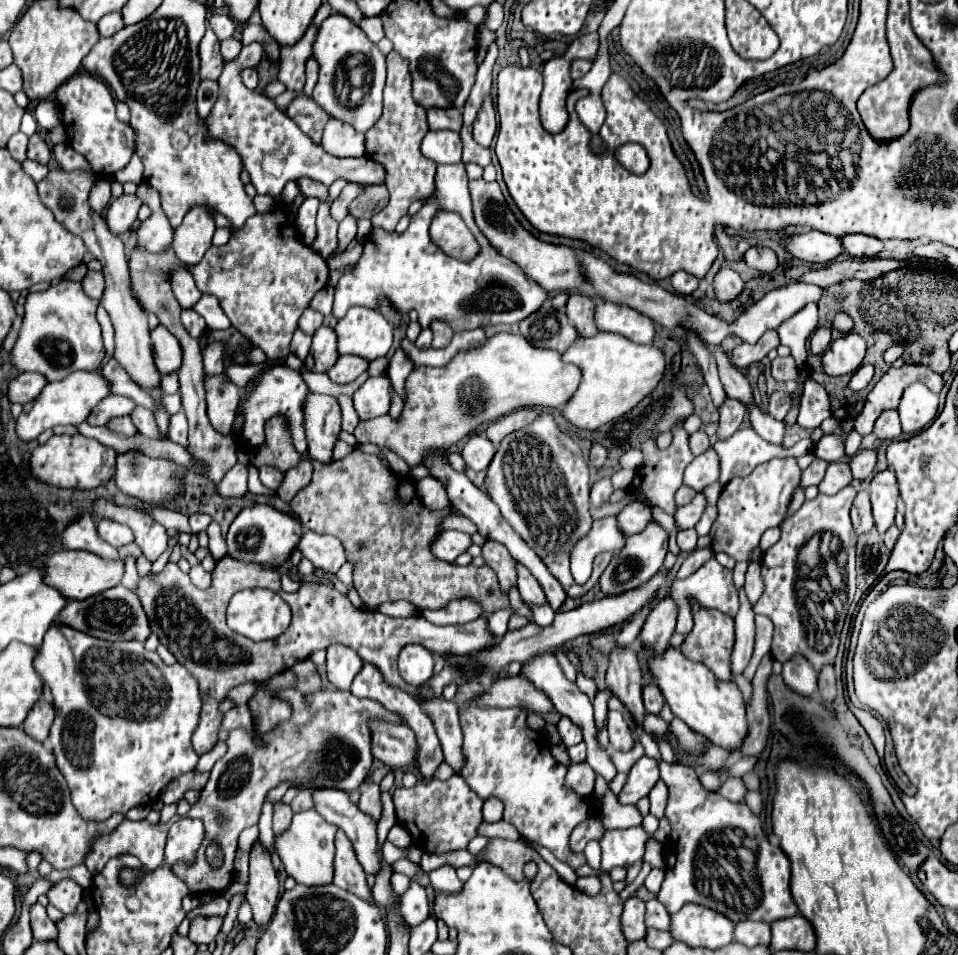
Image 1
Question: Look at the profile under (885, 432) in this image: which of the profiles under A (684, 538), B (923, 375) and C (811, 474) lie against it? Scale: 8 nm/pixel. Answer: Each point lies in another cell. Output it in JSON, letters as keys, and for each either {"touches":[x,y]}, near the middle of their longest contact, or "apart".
{"A":"apart","B":{"touches":[879,415]},"C":"apart"}

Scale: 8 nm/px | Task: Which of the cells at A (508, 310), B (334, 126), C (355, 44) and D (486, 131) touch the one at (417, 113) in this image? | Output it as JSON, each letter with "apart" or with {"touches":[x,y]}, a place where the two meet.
{"A":{"touches":[435,184]},"B":{"touches":[364,143]},"C":{"touches":[382,96]},"D":"apart"}

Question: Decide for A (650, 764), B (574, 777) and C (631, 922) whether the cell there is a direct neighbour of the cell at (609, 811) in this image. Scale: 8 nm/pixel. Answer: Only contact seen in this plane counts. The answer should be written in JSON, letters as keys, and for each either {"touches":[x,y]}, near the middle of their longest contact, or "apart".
{"A":{"touches":[623,802]},"B":{"touches":[594,785]},"C":"apart"}

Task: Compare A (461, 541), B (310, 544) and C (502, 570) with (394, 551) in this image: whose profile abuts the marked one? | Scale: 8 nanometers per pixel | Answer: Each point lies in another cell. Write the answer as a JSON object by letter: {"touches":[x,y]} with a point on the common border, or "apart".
{"A":{"touches":[436,555]},"B":{"touches":[331,535]},"C":{"touches":[497,578]}}

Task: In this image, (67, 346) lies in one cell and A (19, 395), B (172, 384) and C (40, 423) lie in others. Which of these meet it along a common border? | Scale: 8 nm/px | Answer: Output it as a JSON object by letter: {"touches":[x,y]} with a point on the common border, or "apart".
{"A":{"touches":[37,372]},"B":"apart","C":{"touches":[71,373]}}

